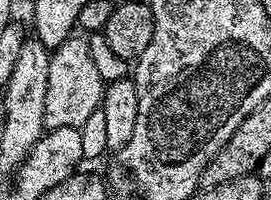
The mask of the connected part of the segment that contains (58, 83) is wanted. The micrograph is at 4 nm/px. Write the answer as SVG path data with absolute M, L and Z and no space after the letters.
M72 35L62 41L51 53L49 59L49 87L45 87L45 111L43 112L44 130L57 127L78 129L97 111L103 102L105 82L97 75L93 55L89 55L89 43L83 35Z

